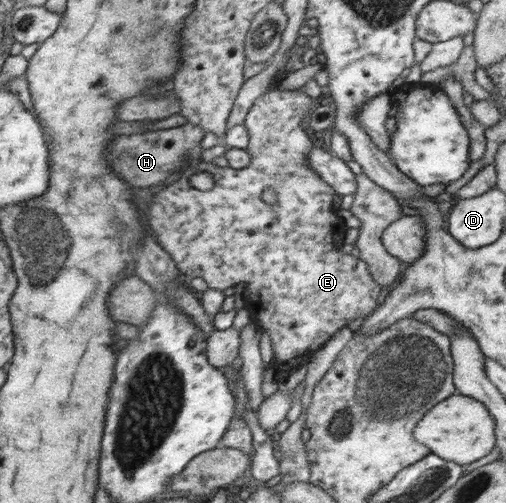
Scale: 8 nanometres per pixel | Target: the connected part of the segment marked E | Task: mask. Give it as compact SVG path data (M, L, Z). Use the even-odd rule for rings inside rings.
M280 77L276 78L273 83L267 87L262 95L259 95L248 108L246 117L243 121L243 126L246 128L248 134L248 143L246 150L249 152L251 161L249 165L242 169L232 169L231 167L219 168L212 163L206 163L202 160L198 163L191 164L179 172L179 177L172 184L163 187L158 194L154 194L150 207L148 207L148 217L146 217L146 223L150 227L150 233L155 233L157 236L157 244L160 245L165 251L173 257L174 263L177 264L178 270L182 271L184 277L190 279L199 277L206 282L206 285L210 289L223 290L226 287L233 287L235 283L246 284L246 301L247 308L251 311L252 322L262 331L268 334L271 339L271 350L273 351L272 364L274 366L275 374L280 380L290 373L292 367L300 365L308 361L310 353L320 349L322 343L326 343L338 329L342 329L348 321L356 319L356 317L366 316L376 306L376 300L380 295L381 287L374 282L374 279L368 274L368 268L366 263L362 262L359 258L353 257L350 254L346 255L334 255L338 253L338 247L342 245L342 233L347 231L347 227L344 225L344 221L340 221L340 217L336 217L332 213L332 189L329 184L325 182L309 166L309 159L307 153L311 150L312 143L308 139L308 135L304 133L304 129L300 127L300 121L302 117L306 115L306 111L312 107L314 98L309 97L304 93L304 89L298 88L295 90L284 90L281 88ZM205 171L211 175L213 184L210 189L206 191L200 191L194 189L189 182L190 176L194 172ZM266 189L271 189L275 193L275 202L272 205L266 205L265 201L261 198L261 195L265 193Z

